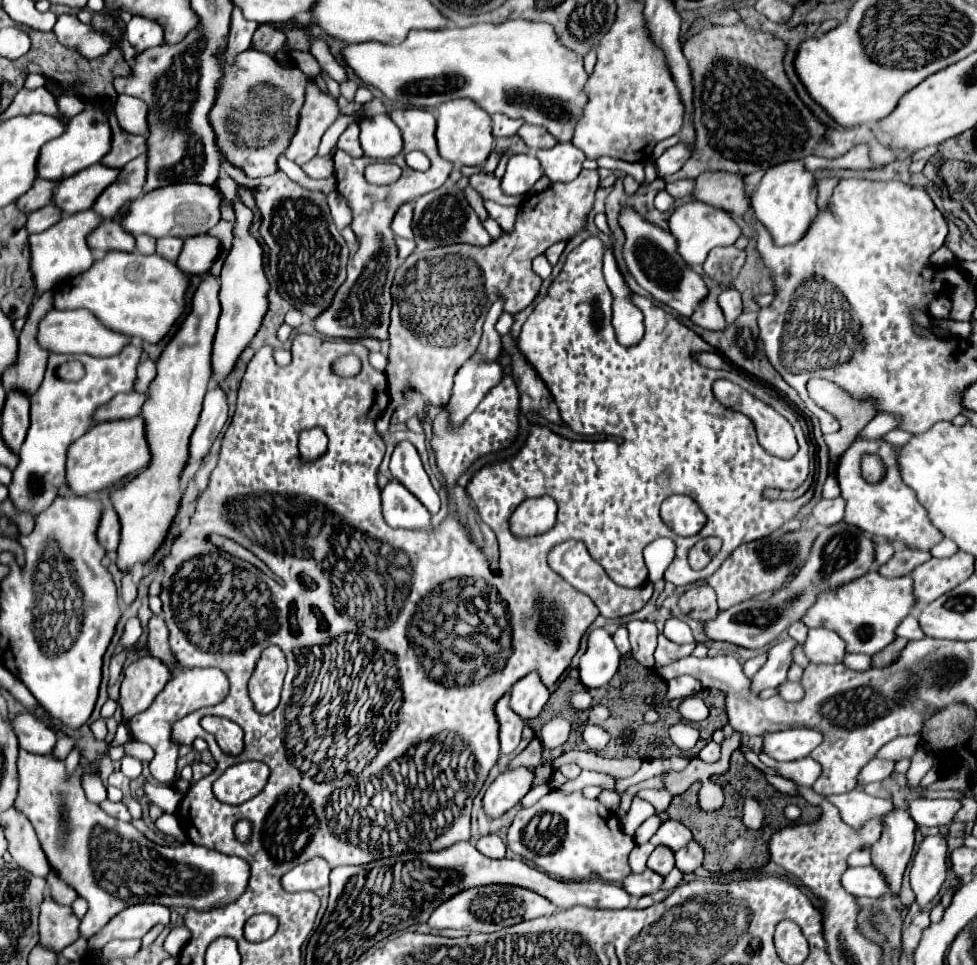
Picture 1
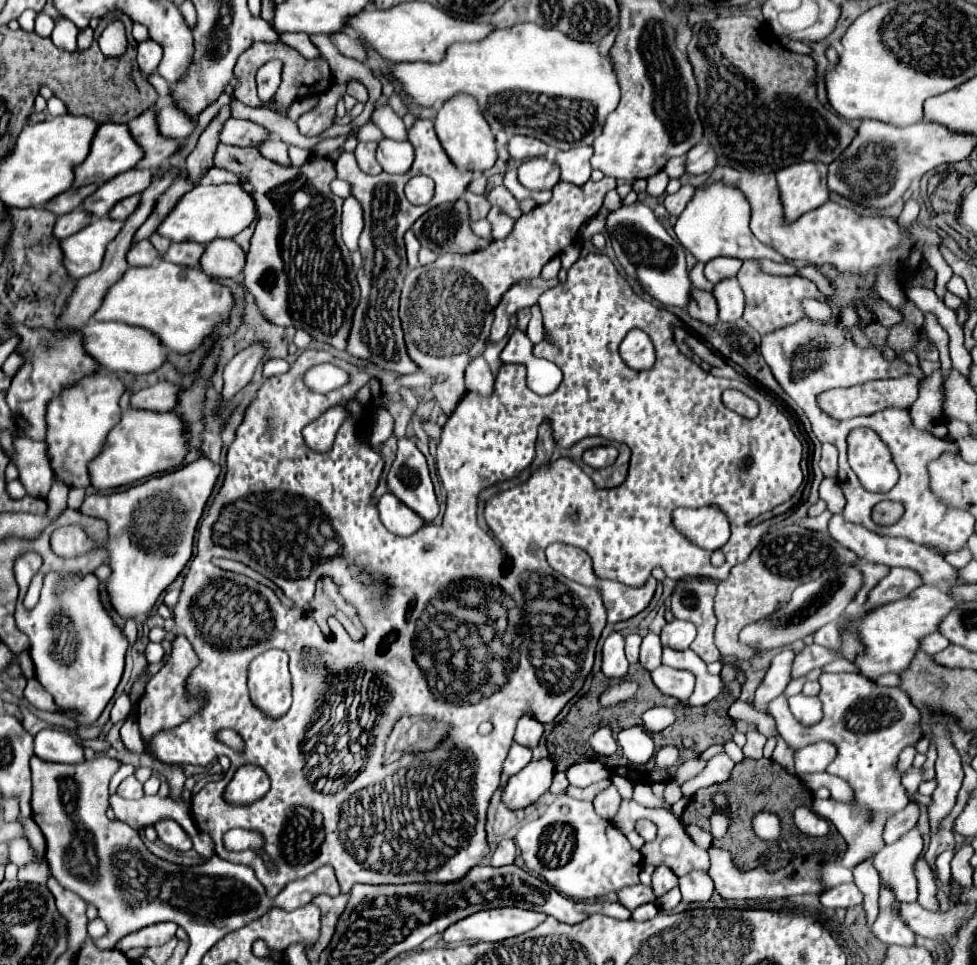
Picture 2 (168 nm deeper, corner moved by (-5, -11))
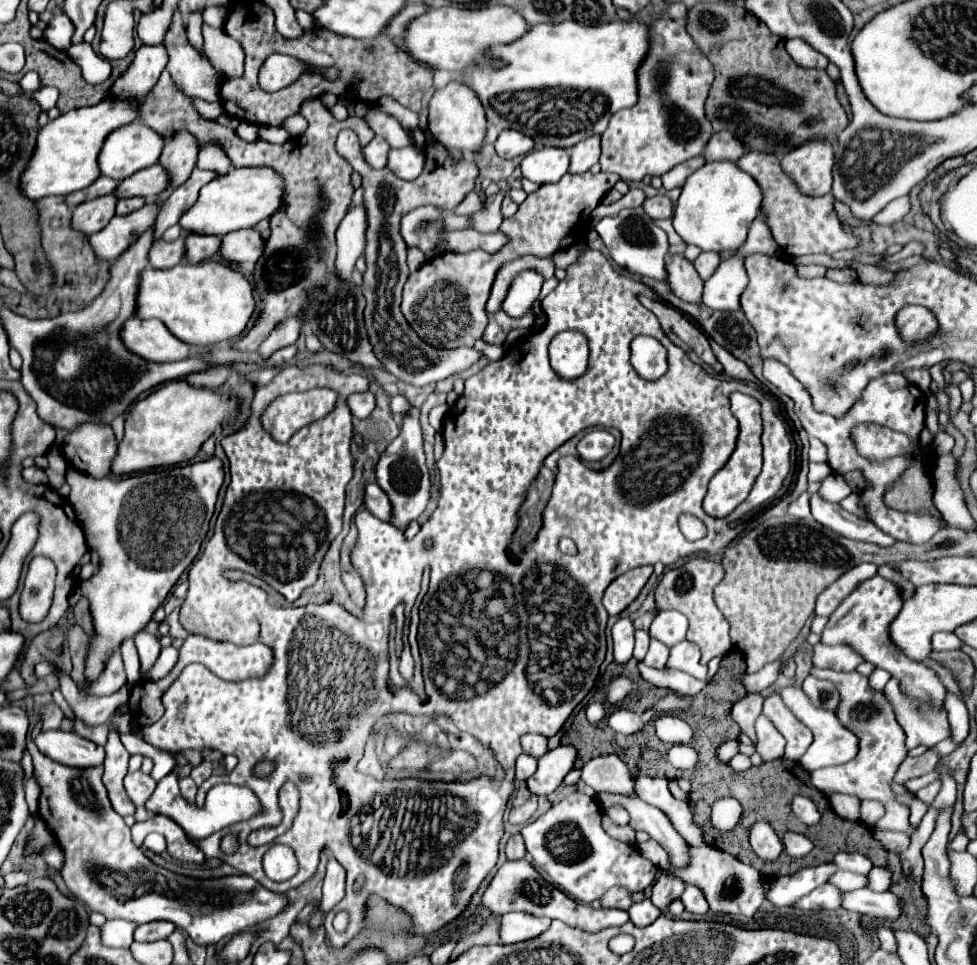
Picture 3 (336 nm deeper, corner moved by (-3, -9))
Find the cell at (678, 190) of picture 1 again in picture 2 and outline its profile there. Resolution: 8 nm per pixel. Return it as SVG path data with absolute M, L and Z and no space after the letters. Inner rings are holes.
M685 185L685 187L681 187L677 193L667 195L667 197L665 197L665 209L669 211L669 215L675 215L675 217L677 217L677 215L685 209L687 201L693 197L693 191L695 191L695 187Z

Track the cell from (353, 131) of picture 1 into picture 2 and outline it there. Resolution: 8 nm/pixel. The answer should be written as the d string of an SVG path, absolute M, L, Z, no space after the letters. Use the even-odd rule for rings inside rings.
M359 143L355 149L355 157L357 157L359 167L369 175L379 175L383 171L375 159L375 151L377 151L377 143Z

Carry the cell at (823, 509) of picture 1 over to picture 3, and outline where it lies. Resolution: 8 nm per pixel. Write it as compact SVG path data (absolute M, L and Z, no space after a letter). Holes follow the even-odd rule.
M809 493L799 495L791 505L789 505L789 515L795 519L809 519L811 517L811 507L809 507Z

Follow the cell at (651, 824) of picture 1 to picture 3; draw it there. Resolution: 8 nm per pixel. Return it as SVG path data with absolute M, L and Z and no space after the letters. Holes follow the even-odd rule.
M599 793L599 801L603 803L603 807L611 805L611 803L621 803L629 815L631 821L629 825L635 831L647 831L651 835L651 839L655 839L673 859L673 865L683 867L687 865L687 843L685 839L673 829L671 821L667 819L667 815L663 811L659 811L653 805L647 805L645 801L641 801L639 797L627 799L623 795L613 795L613 793Z

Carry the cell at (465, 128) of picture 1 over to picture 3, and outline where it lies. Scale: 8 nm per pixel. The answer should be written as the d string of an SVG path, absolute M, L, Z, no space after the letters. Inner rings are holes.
M449 81L443 89L437 89L429 101L429 133L449 151L477 153L485 139L485 111L477 95L461 81Z

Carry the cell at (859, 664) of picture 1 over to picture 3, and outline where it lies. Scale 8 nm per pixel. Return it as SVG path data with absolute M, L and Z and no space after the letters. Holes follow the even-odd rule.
M895 677L889 679L889 683L885 687L885 695L891 699L893 709L897 713L897 721L907 735L905 745L909 751L919 745L933 747L935 743L939 743L951 735L949 723L947 723L947 713L945 711L933 713L929 709L923 709L919 703L909 701L899 691L899 683Z

